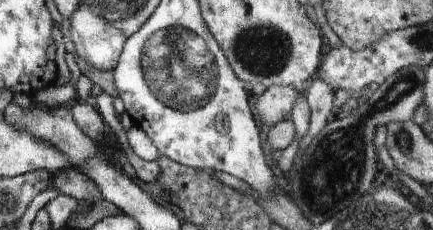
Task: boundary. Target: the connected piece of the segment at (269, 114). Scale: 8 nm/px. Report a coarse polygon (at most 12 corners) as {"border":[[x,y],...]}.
{"border":[[269,86],[256,100],[268,127],[289,117],[299,91]]}

